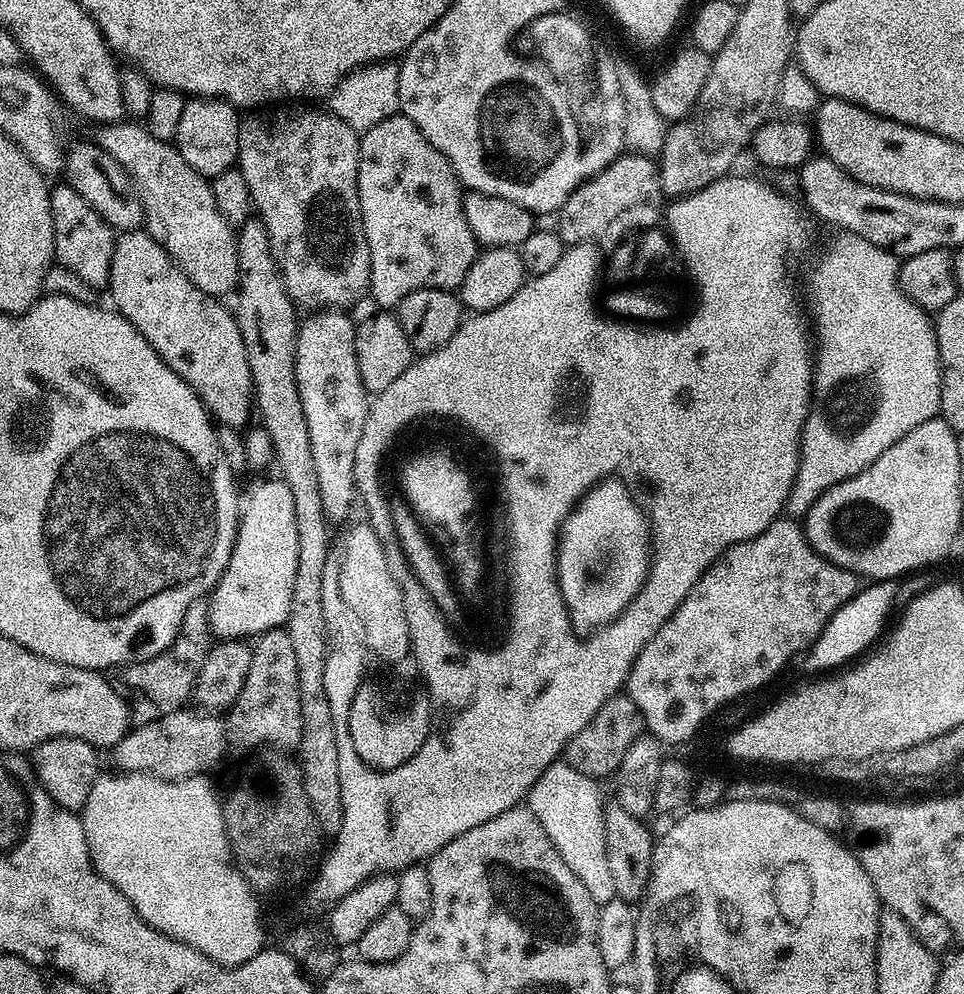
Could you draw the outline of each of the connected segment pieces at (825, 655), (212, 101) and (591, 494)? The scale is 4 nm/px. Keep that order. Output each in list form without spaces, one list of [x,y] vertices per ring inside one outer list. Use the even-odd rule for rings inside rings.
[[[892,580],[869,583],[868,588],[864,589],[863,587],[860,591],[857,591],[856,595],[844,603],[828,620],[822,634],[807,649],[803,657],[803,659],[805,658],[805,670],[822,674],[843,667],[863,655],[868,650],[866,648],[876,638],[878,640],[885,631],[884,626],[896,598],[895,584],[897,583]],[[824,670],[826,671],[822,672]]]
[[[192,98],[185,103],[182,119],[178,121],[178,134],[174,141],[175,148],[198,173],[205,178],[211,178],[230,170],[240,159],[238,150],[238,134],[242,116],[235,104],[229,104],[223,98]]]
[[[609,478],[595,484],[585,494],[572,513],[560,525],[556,546],[556,580],[560,583],[560,593],[577,636],[587,638],[600,628],[605,628],[611,620],[616,620],[628,609],[630,602],[640,593],[640,587],[648,576],[648,566],[652,563],[652,534],[650,520],[640,509],[638,501],[632,497],[625,481]]]

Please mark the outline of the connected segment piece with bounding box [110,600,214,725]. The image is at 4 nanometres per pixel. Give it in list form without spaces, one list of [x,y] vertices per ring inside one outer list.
[[[195,600],[182,618],[180,635],[162,654],[154,654],[149,660],[135,660],[132,664],[123,664],[111,673],[110,679],[117,692],[130,698],[132,724],[154,722],[171,712],[181,711],[184,703],[189,703],[192,688],[196,685],[202,662],[206,662],[208,650],[214,643],[212,627],[208,625],[208,606],[204,600]]]

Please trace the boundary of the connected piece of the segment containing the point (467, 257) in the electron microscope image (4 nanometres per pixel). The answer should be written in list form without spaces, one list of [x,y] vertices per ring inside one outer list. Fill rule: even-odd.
[[[397,114],[386,118],[382,122],[378,122],[378,126],[366,130],[360,136],[360,153],[358,154],[356,177],[358,178],[358,202],[360,203],[360,213],[362,214],[362,226],[366,234],[366,246],[370,246],[370,282],[368,283],[368,291],[370,300],[377,304],[375,307],[380,310],[399,309],[400,303],[411,292],[416,292],[420,288],[459,289],[460,284],[470,270],[470,266],[476,261],[478,245],[474,234],[470,234],[469,223],[466,222],[462,185],[456,177],[455,170],[453,170],[450,162],[437,148],[428,144],[428,139],[420,133],[418,126],[414,126],[414,122],[410,122],[410,118],[406,118],[403,114]]]

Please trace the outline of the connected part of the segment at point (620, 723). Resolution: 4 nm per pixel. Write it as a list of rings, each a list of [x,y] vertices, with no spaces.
[[[617,694],[606,701],[602,710],[594,714],[589,724],[582,726],[582,730],[574,734],[574,738],[568,743],[562,756],[570,767],[582,774],[593,778],[601,778],[600,776],[608,778],[615,773],[626,750],[629,750],[635,740],[643,737],[645,732],[644,719],[638,706],[634,706],[634,702],[627,694]]]

